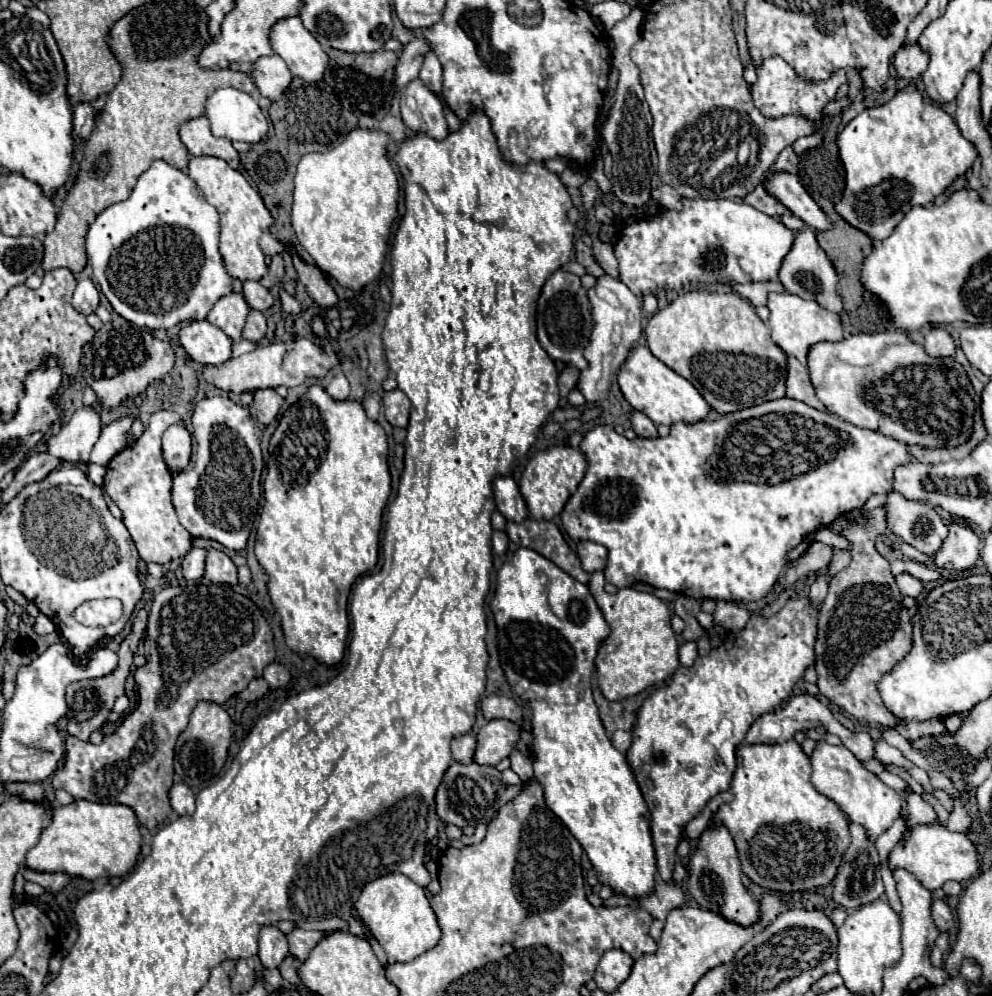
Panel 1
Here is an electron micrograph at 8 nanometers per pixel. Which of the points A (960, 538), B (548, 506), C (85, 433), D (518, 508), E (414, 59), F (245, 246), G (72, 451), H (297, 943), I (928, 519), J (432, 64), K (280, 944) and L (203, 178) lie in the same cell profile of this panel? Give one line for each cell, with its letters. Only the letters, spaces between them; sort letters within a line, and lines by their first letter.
A
B
C G
D
E
F L
H
I
J
K

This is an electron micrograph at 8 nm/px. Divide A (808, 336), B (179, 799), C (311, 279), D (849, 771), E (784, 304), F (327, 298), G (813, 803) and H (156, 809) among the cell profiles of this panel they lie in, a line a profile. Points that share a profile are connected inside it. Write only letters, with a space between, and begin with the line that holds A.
A E
B
C F
D
G
H

